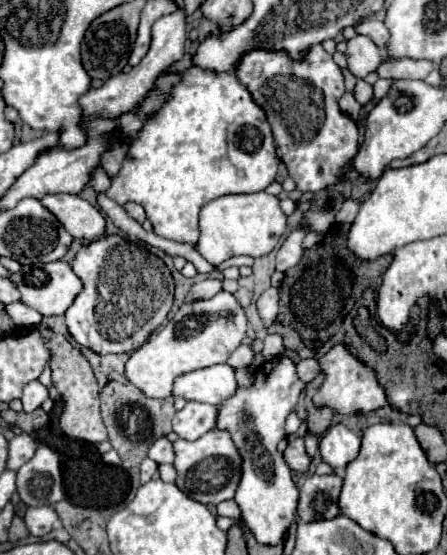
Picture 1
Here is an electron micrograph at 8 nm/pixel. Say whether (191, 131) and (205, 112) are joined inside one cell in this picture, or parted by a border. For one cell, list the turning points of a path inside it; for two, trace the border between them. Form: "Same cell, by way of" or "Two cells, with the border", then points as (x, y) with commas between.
Same cell, by way of (203, 134)

